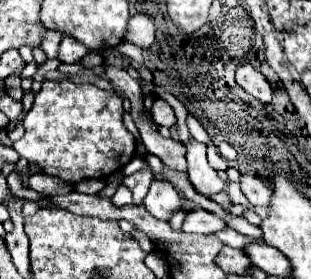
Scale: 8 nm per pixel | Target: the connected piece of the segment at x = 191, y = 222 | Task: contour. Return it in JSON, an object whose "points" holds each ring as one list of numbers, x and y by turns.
{"points":[[203,208,189,210,185,224,183,224,183,230,187,234,213,234,213,232,219,232,223,228,227,228,227,224]]}

